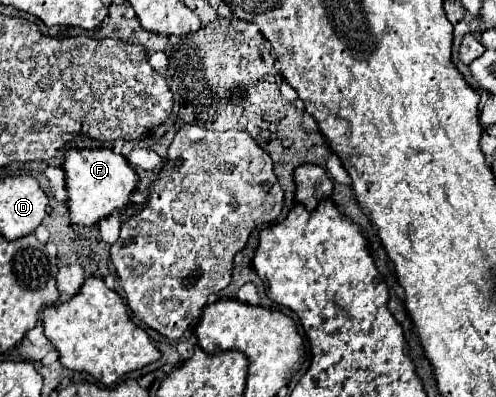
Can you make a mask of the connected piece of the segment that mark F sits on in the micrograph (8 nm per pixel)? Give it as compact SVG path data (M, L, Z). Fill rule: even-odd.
M63 148L65 152L65 188L67 188L67 208L73 224L93 226L101 218L111 216L115 210L125 210L129 196L135 190L139 178L129 166L127 158L115 154L111 148Z

